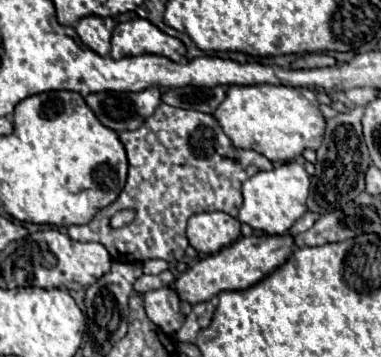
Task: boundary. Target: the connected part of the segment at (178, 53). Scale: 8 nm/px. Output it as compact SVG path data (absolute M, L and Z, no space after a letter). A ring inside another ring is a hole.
M132 19L118 23L112 31L112 59L122 59L128 55L162 55L174 63L186 63L186 47L182 41L162 33L148 19Z

